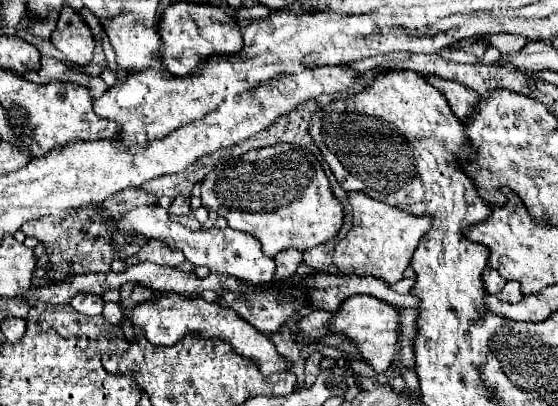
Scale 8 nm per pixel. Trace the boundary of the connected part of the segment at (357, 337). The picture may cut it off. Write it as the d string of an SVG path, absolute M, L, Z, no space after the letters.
M353 296L347 298L345 304L339 306L339 310L333 314L333 318L327 322L329 334L345 336L349 342L357 346L363 360L373 366L375 372L385 372L393 358L397 356L397 338L399 338L399 312L371 296Z

